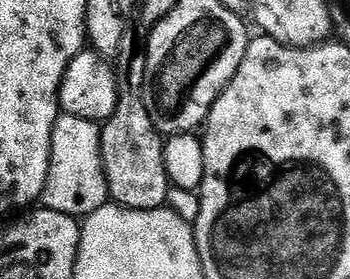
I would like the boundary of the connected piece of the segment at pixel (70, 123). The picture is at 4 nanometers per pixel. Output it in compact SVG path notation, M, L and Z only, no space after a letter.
M63 113L56 119L51 140L51 166L41 201L46 208L76 219L87 217L108 204L101 129L96 122L74 117L72 113Z

